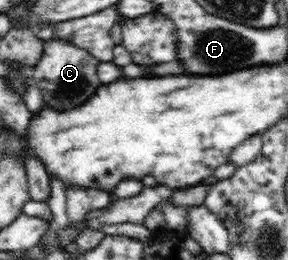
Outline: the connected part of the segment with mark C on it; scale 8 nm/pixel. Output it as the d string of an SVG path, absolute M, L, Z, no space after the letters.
M54 38L44 41L44 49L40 62L33 67L32 77L47 106L58 112L66 112L72 108L82 106L90 100L100 83L97 69L101 64L86 49L79 48L66 40Z

